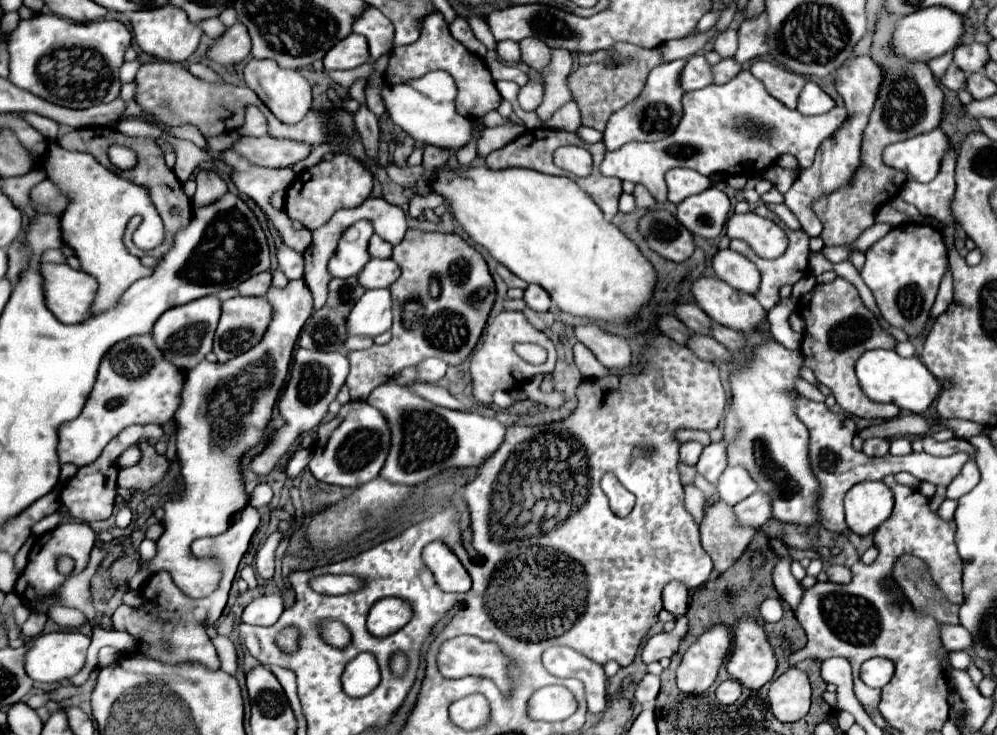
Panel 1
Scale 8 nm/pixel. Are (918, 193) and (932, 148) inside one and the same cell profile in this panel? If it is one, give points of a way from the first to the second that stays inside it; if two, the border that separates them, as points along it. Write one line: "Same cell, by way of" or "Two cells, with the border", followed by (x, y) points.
Two cells, with the border (906, 181), (932, 182), (941, 169), (941, 162), (945, 158), (946, 153), (952, 151), (953, 148)

